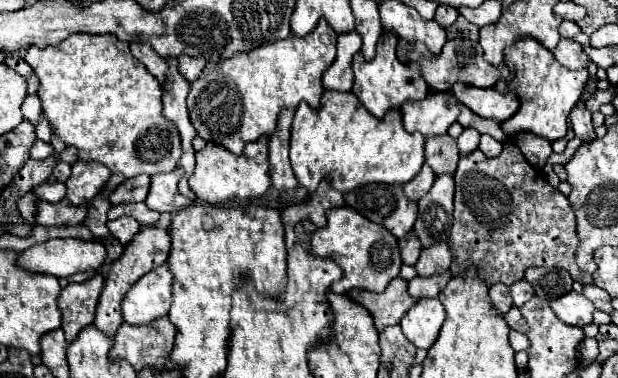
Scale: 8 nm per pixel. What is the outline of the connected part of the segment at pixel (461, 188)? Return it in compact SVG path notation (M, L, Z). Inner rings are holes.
M504 145L498 159L488 159L480 149L474 153L460 155L458 169L454 173L456 179L456 199L454 199L454 223L450 231L450 251L452 251L452 275L460 275L468 267L478 267L480 275L488 285L504 283L512 285L524 277L528 267L560 267L566 269L574 281L582 285L592 285L592 275L582 273L576 265L576 223L574 211L568 199L554 189L546 177L534 169L520 153L516 145Z

